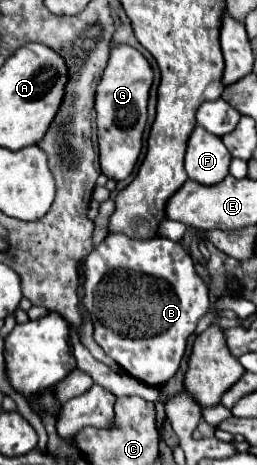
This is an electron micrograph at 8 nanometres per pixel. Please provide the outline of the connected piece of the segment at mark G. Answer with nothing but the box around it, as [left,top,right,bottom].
[95,45,153,179]

